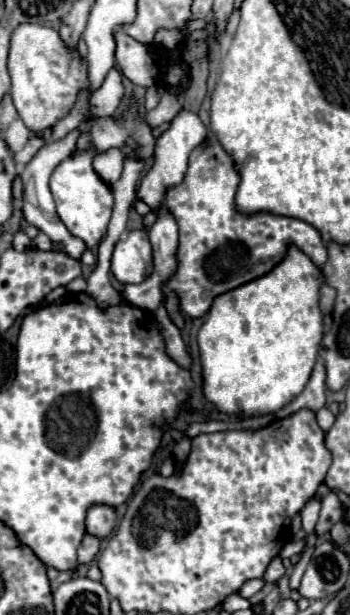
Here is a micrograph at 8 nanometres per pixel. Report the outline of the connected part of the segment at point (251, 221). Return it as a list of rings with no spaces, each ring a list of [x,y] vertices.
[[[213,141],[199,145],[191,153],[185,181],[171,187],[165,195],[165,205],[179,225],[177,269],[167,279],[167,287],[177,293],[181,311],[191,319],[203,317],[215,297],[273,271],[285,259],[289,245],[299,247],[319,269],[327,261],[327,249],[319,231],[309,223],[267,213],[239,215],[233,201],[237,185],[239,173],[233,167],[233,159]]]

